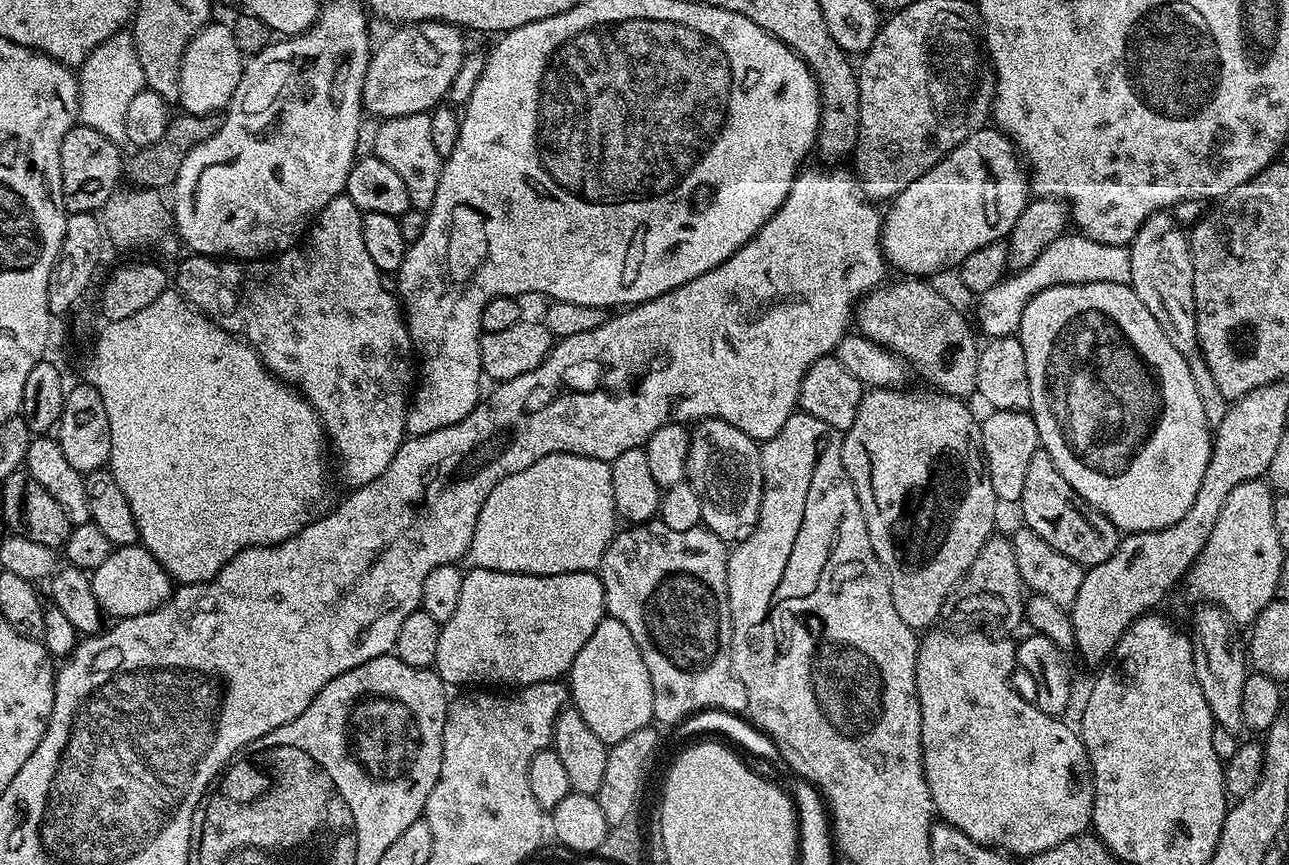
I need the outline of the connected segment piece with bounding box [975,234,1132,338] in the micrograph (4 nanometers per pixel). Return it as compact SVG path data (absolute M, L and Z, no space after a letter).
M1065 234L1059 236L1054 242L1050 242L1050 246L1046 246L1046 250L1042 250L1042 254L1038 254L1038 258L1034 262L1030 262L1030 266L1019 269L1015 274L1009 275L1007 278L999 280L994 286L990 286L990 290L979 293L976 304L976 320L980 323L979 331L985 332L985 337L1002 338L1003 336L1014 336L1019 333L1020 319L1022 318L1022 310L1030 302L1030 298L1034 298L1034 294L1042 294L1042 290L1046 290L1050 286L1062 286L1063 284L1085 284L1086 282L1118 282L1119 284L1131 284L1130 278L1130 254L1125 246L1110 246L1102 242L1094 242L1088 236L1079 234Z

